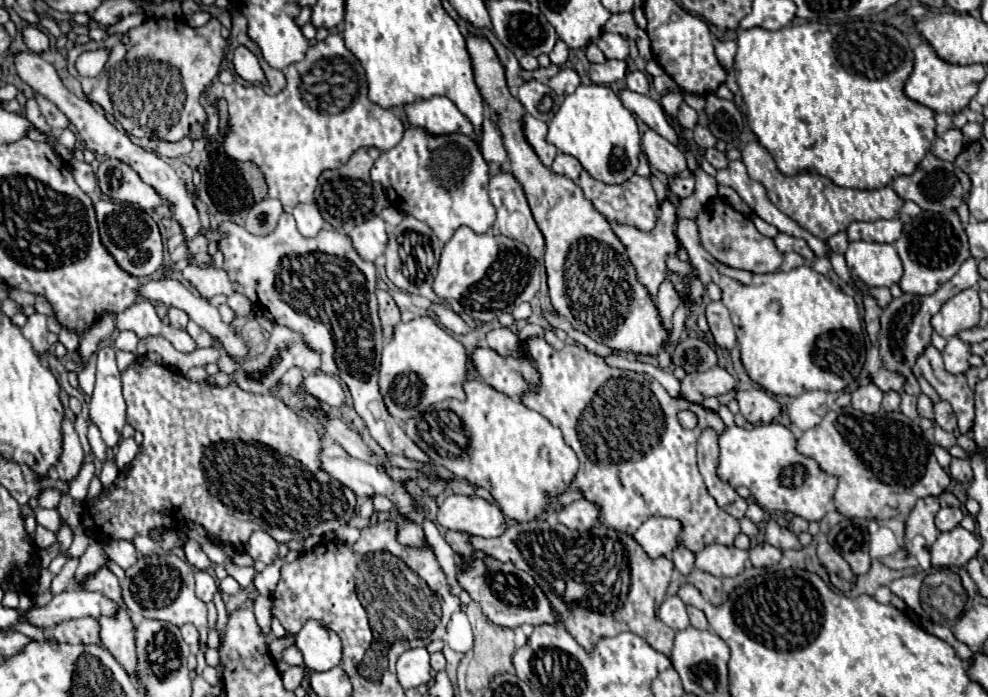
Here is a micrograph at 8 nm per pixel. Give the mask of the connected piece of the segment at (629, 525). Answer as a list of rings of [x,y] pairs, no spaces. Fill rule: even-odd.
[[[532,338],[524,344],[524,350],[532,360],[536,360],[542,378],[540,392],[522,396],[522,404],[530,410],[540,412],[550,420],[552,426],[558,426],[562,430],[566,444],[570,444],[580,460],[580,470],[570,488],[582,490],[586,500],[600,506],[602,524],[612,526],[618,532],[634,534],[646,518],[670,516],[682,522],[682,544],[692,552],[698,552],[708,544],[734,546],[734,538],[740,534],[740,522],[718,508],[716,500],[708,494],[696,466],[696,446],[700,434],[706,428],[712,428],[718,434],[726,430],[722,418],[716,412],[688,402],[682,396],[672,398],[664,390],[664,386],[648,374],[610,368],[600,356],[588,352],[578,344],[554,350],[546,340]],[[678,410],[692,410],[698,416],[698,426],[694,430],[684,430],[676,418]]]

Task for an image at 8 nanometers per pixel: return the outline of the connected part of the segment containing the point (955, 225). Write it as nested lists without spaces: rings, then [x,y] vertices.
[[[922,212],[914,218],[906,218],[902,236],[894,242],[894,246],[904,264],[900,288],[902,292],[912,294],[934,294],[944,282],[948,282],[958,272],[962,262],[970,256],[968,236],[956,212],[950,214]]]

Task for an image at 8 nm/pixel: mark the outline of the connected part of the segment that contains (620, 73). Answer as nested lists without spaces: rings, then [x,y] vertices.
[[[606,60],[602,64],[590,66],[590,80],[596,84],[612,84],[624,80],[626,76],[626,62],[622,60]]]

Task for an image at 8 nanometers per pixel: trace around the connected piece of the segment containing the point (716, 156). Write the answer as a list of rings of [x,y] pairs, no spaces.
[[[708,148],[706,154],[704,154],[704,158],[706,158],[706,160],[708,160],[716,170],[728,166],[728,158],[726,158],[726,154],[720,152],[720,150],[716,150],[716,148]]]

